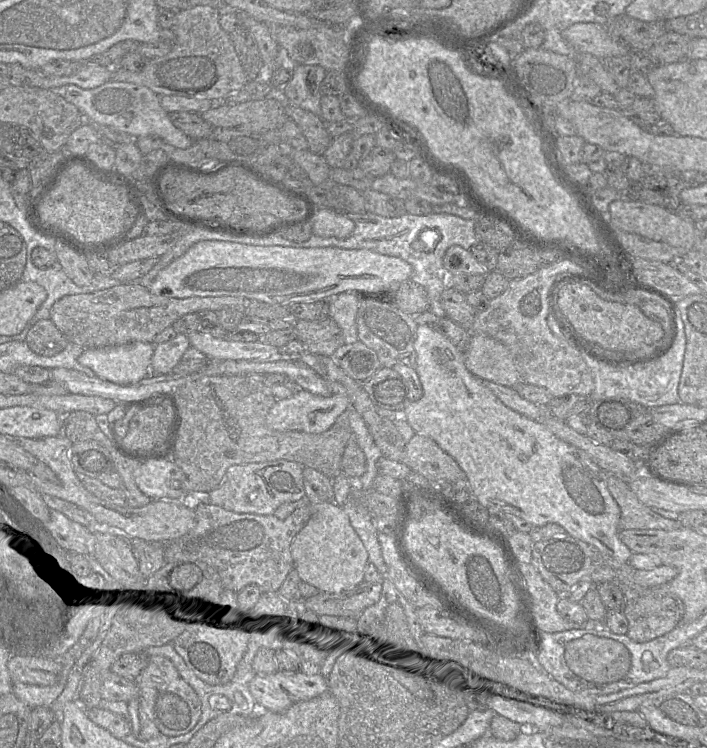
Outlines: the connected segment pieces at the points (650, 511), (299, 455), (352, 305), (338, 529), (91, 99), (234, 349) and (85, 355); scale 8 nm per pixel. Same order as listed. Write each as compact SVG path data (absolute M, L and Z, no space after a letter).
M606 474L606 484L620 508L620 530L661 529L671 531L682 528L680 521L665 518L653 508L640 502L630 489L627 480L616 475Z
M266 375L200 377L173 392L181 425L171 459L186 476L187 494L203 496L215 490L222 483L228 468L233 465L288 460L313 468L328 478L334 478L342 472L342 456L351 438L348 410L337 423L322 433L275 431L267 425L267 415L277 400L263 376Z
M343 292L328 301L329 317L341 328L344 342L352 344L359 341L356 317L360 299L352 292Z
M334 502L310 503L312 515L291 542L294 570L301 581L321 592L340 593L363 582L367 550L344 509Z
M107 81L106 83L92 89L82 89L77 85L69 84L61 87L57 91L68 102L76 106L85 117L85 121L89 123L97 123L115 128L125 132L132 138L137 138L139 136L158 136L165 143L180 149L190 147L194 141L171 122L168 113L163 109L159 102L159 96L148 87L129 82Z
M201 332L192 333L190 345L206 355L210 361L264 360L279 353L279 348L261 341L239 342L224 340Z
M133 342L104 348L84 349L78 362L91 369L96 377L120 385L135 384L150 374L155 345L152 342Z

